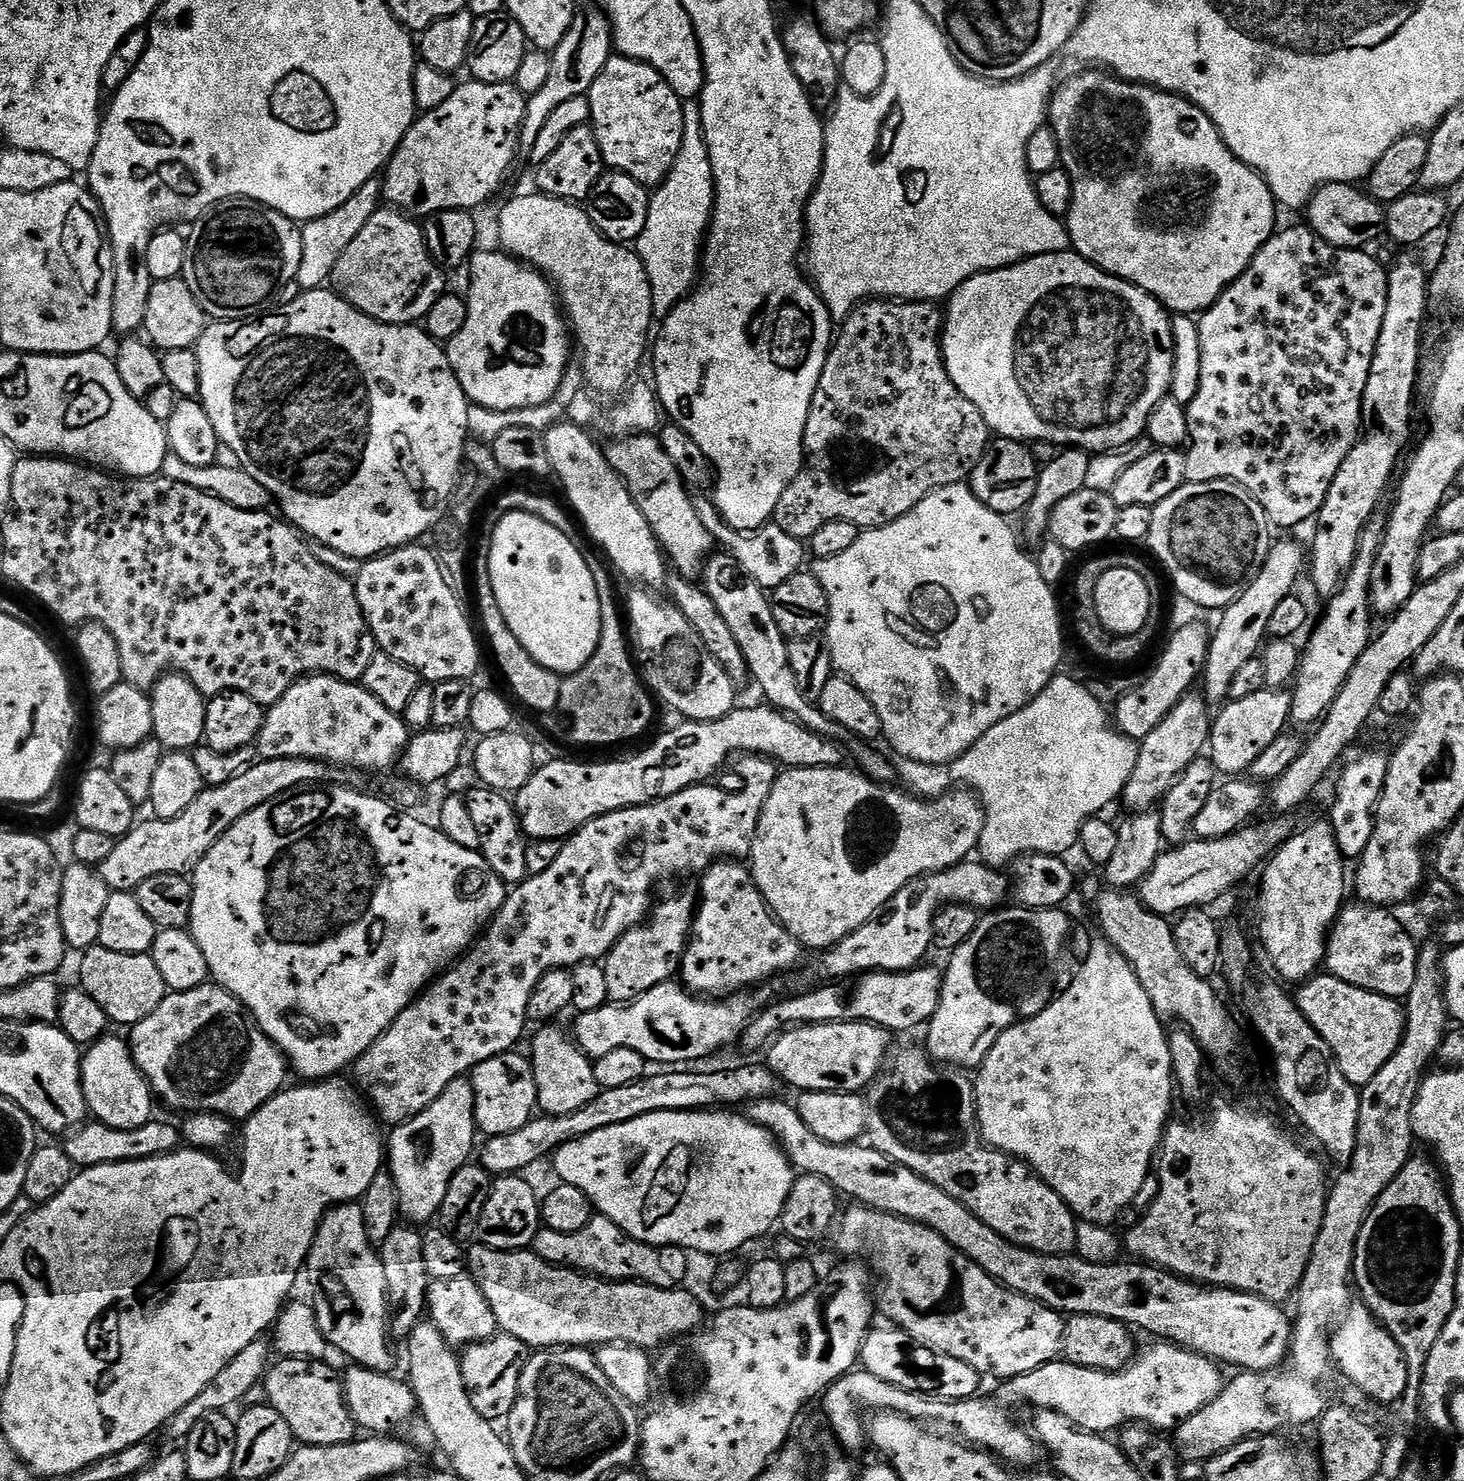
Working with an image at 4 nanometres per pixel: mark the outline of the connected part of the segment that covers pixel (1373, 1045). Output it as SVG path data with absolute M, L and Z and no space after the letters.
M1317 974L1301 983L1294 999L1300 1012L1330 1046L1346 1082L1362 1086L1386 1066L1404 1033L1404 1010L1399 999L1342 982L1331 974Z

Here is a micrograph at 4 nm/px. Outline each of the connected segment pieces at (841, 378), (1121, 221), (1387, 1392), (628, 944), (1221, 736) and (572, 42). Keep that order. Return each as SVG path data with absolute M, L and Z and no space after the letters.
M873 298L855 308L848 319L843 321L841 328L844 329L841 332L839 329L835 337L828 353L828 361L822 370L822 378L812 399L812 409L808 415L804 435L803 469L800 477L786 490L786 494L782 494L780 504L776 507L774 523L791 538L803 542L811 541L812 535L822 530L826 522L835 520L845 520L861 530L881 528L914 510L918 502L922 502L922 498L926 498L934 490L942 486L965 483L978 466L982 454L990 443L990 429L982 418L978 406L974 406L974 402L970 402L961 394L946 370L942 347L942 312L940 316L936 308L939 307L932 302L889 302L883 298Z
M1084 70L1081 76L1072 76L1053 91L1052 103L1048 105L1047 119L1052 133L1058 138L1060 163L1072 180L1072 205L1066 215L1066 227L1070 244L1091 264L1103 272L1128 280L1144 292L1156 297L1165 308L1176 314L1200 314L1211 308L1212 303L1223 294L1235 280L1250 266L1258 250L1277 231L1276 212L1278 205L1268 189L1268 183L1260 173L1244 165L1226 146L1226 142L1212 125L1210 117L1196 104L1191 104L1182 96L1173 96L1171 92L1162 92L1151 88L1149 84L1129 84L1127 80L1107 70Z
M1353 1303L1339 1317L1330 1336L1330 1356L1335 1367L1336 1364L1340 1367L1341 1374L1374 1403L1392 1406L1402 1398L1407 1384L1407 1368L1402 1350L1363 1303Z
M668 896L651 909L643 924L631 928L608 955L604 957L606 974L606 994L614 1004L628 1004L634 998L654 990L662 982L673 979L680 971L680 962L688 948L688 938L692 934L694 900L688 896Z
M1261 690L1250 694L1250 698L1241 700L1229 699L1227 703L1219 709L1220 713L1215 713L1212 722L1212 735L1210 737L1210 759L1217 771L1225 777L1232 778L1237 774L1244 774L1251 769L1252 763L1285 731L1284 723L1289 723L1291 714L1292 697L1284 690Z
M593 6L589 12L577 11L570 26L562 38L561 44L551 53L550 82L538 90L538 94L527 97L528 105L524 111L524 121L520 127L519 155L531 157L534 142L538 142L538 133L546 126L550 114L562 106L562 102L570 102L570 98L587 96L590 86L594 86L594 78L606 66L606 62L614 55L614 37L612 22L608 13L599 7Z

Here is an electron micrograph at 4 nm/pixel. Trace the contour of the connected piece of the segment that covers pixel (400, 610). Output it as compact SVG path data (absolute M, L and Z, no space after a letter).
M420 542L403 544L401 548L386 552L383 556L365 560L362 570L354 577L358 604L362 606L362 614L374 634L377 649L413 668L420 675L421 681L433 686L451 680L471 681L472 675L480 668L480 644L476 641L476 632L456 593L459 591L446 575L437 553L432 553L422 545Z

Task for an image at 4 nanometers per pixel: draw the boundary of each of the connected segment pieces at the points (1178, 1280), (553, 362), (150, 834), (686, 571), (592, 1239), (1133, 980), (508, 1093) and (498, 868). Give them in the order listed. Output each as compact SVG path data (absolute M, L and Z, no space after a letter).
M780 1099L757 1100L747 1105L746 1115L749 1120L772 1133L779 1147L788 1155L788 1160L797 1173L817 1176L830 1182L837 1193L844 1195L845 1192L846 1195L853 1196L856 1199L853 1201L857 1205L874 1208L877 1212L888 1212L892 1216L902 1216L907 1220L917 1220L919 1224L934 1229L938 1234L942 1234L942 1238L946 1238L946 1242L953 1244L960 1252L965 1252L970 1259L978 1262L978 1266L982 1266L982 1270L986 1270L986 1274L993 1276L998 1283L1009 1288L1011 1292L1029 1296L1031 1300L1045 1304L1046 1307L1061 1314L1073 1316L1090 1314L1118 1320L1133 1329L1141 1328L1142 1331L1149 1332L1152 1335L1149 1337L1179 1344L1181 1348L1197 1352L1199 1356L1206 1356L1221 1365L1233 1364L1236 1370L1265 1372L1283 1364L1287 1358L1288 1349L1292 1347L1293 1321L1289 1313L1287 1316L1280 1309L1283 1307L1277 1301L1255 1296L1252 1292L1238 1292L1234 1288L1205 1286L1147 1262L1095 1264L1089 1260L1080 1259L1076 1254L1031 1252L1028 1248L1002 1238L1002 1234L990 1230L990 1226L986 1226L986 1222L979 1220L962 1202L950 1198L946 1190L938 1190L938 1186L914 1174L914 1170L894 1162L886 1154L860 1142L831 1144L818 1138L809 1130L806 1122L802 1122L799 1111Z
M477 250L470 264L488 272L478 273L480 284L466 292L466 326L446 344L448 361L462 390L475 407L499 412L553 403L568 372L570 324L552 281L503 250Z
M261 759L253 764L246 774L238 774L238 778L230 778L222 786L205 787L204 791L178 814L178 818L141 819L136 827L117 839L113 852L98 869L100 877L113 892L132 892L146 878L154 878L154 874L191 873L196 865L234 822L250 810L270 802L288 792L291 788L315 786L325 782L336 782L341 779L341 769L322 760L266 760Z
M628 434L625 437L625 440L616 440L612 445L607 445L606 455L610 466L632 491L632 497L642 510L650 530L656 535L665 557L671 563L673 560L675 571L691 580L703 577L704 565L714 552L714 541L699 518L698 504L688 497L689 489L681 480L678 470L674 470L674 462L670 462L655 435Z
M596 1214L582 1230L574 1234L562 1234L546 1227L541 1227L540 1233L534 1238L531 1251L538 1258L542 1258L551 1264L558 1264L561 1268L575 1268L589 1276L599 1276L613 1282L639 1282L642 1284L653 1284L656 1288L678 1288L681 1287L686 1278L687 1251L682 1248L656 1248L652 1244L643 1244L634 1238L630 1238L610 1218Z
M1103 938L1097 940L1097 944L1089 950L1084 965L1077 970L1072 985L1053 1004L1046 1005L1037 1016L1032 1016L1029 1020L1021 1019L1007 1028L986 1054L983 1064L974 1076L976 1123L985 1144L992 1145L999 1152L1007 1152L1017 1160L1023 1160L1037 1176L1044 1179L1065 1200L1069 1210L1081 1221L1112 1226L1119 1218L1120 1211L1143 1190L1144 1183L1148 1180L1148 1171L1151 1168L1153 1171L1154 1157L1164 1139L1164 1130L1170 1123L1168 1114L1172 1110L1174 1077L1170 1062L1168 1032L1150 1002L1150 994L1142 990L1142 982L1138 982L1138 974L1130 966L1128 959L1107 940Z
M516 1050L504 1052L501 1056L482 1062L470 1073L474 1086L476 1127L485 1137L511 1134L534 1119L538 1105L532 1061L527 1055L519 1056L518 1053Z
M483 786L470 789L466 799L470 806L470 814L473 817L474 826L478 826L480 835L480 853L486 858L486 862L498 874L505 885L515 886L528 879L528 847L529 841L520 827L520 814L516 811L516 805L503 792L495 792L493 788Z

